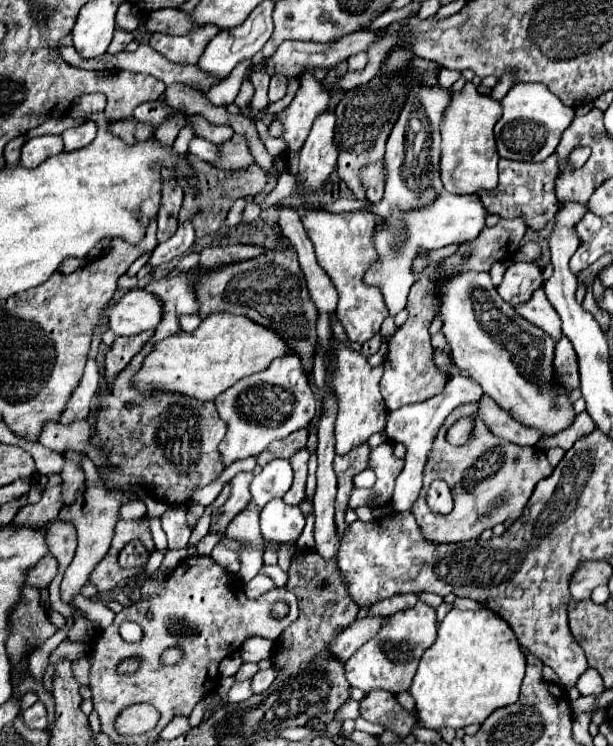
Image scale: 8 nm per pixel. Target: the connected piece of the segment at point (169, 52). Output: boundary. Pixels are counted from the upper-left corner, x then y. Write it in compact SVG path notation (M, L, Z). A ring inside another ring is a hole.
M205 26L203 30L189 32L185 36L151 34L149 46L175 64L197 64L207 42L219 32L217 26Z

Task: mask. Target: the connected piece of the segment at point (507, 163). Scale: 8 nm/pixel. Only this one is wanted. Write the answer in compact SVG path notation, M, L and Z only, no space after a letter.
M555 154L543 162L501 160L499 186L491 192L479 192L479 198L489 214L497 214L501 218L523 218L527 228L539 232L557 214L557 196L555 196L557 174L559 166Z

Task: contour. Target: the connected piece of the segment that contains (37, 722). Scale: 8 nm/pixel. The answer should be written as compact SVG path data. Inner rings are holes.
M41 702L33 704L31 708L23 710L23 722L29 728L37 728L37 730L45 730L47 728L47 716L45 716L45 706Z

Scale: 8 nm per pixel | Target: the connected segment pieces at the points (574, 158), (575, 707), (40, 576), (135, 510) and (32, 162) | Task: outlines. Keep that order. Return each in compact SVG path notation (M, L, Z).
M579 146L579 148L575 148L575 150L571 152L569 160L571 160L571 164L573 164L575 168L581 168L581 166L587 162L589 154L591 154L591 150L589 150L587 146Z
M581 696L581 698L577 698L577 700L571 704L571 710L573 710L575 714L579 714L579 712L587 712L587 710L593 708L595 700L597 700L597 696Z
M45 554L45 558L41 558L37 566L33 566L33 570L29 570L29 574L25 576L25 584L47 588L55 578L55 574L57 574L57 560L53 558L53 554Z
M133 500L121 508L121 520L139 520L147 514L147 508L141 500Z
M39 136L29 138L21 152L21 166L23 168L37 168L41 162L45 162L49 156L63 152L63 140L61 136Z

